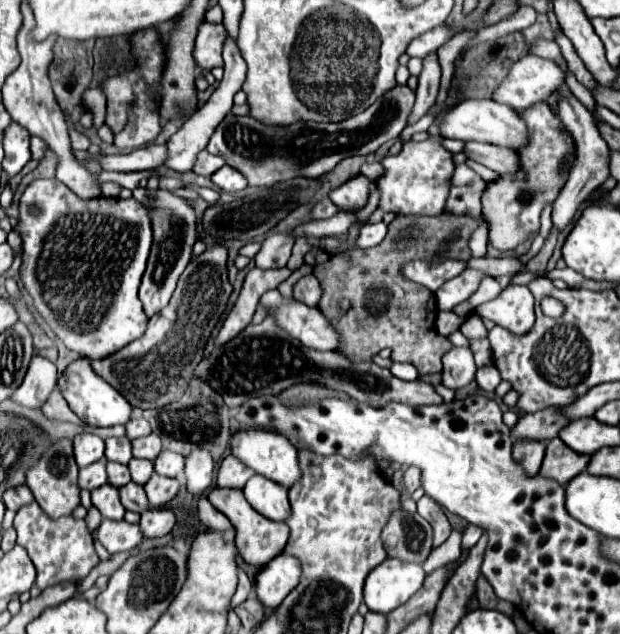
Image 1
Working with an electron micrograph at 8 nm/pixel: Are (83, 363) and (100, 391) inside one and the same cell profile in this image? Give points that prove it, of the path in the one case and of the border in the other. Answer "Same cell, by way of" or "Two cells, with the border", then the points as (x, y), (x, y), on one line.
Same cell, by way of (88, 378)

